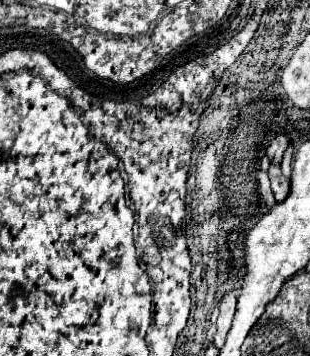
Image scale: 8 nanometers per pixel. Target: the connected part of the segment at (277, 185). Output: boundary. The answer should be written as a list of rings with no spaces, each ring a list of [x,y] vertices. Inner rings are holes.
[[[271,165],[267,173],[269,173],[269,179],[271,179],[271,189],[273,189],[275,199],[283,201],[289,195],[289,179],[283,177],[279,165]]]

